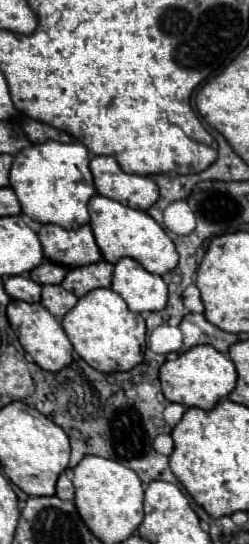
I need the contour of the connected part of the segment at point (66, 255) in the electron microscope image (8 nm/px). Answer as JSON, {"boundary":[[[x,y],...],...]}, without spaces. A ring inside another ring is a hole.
{"boundary":[[[43,225],[37,235],[43,245],[45,257],[49,261],[55,261],[57,265],[71,269],[103,259],[89,225],[81,225],[79,229],[71,231],[59,225]]]}

